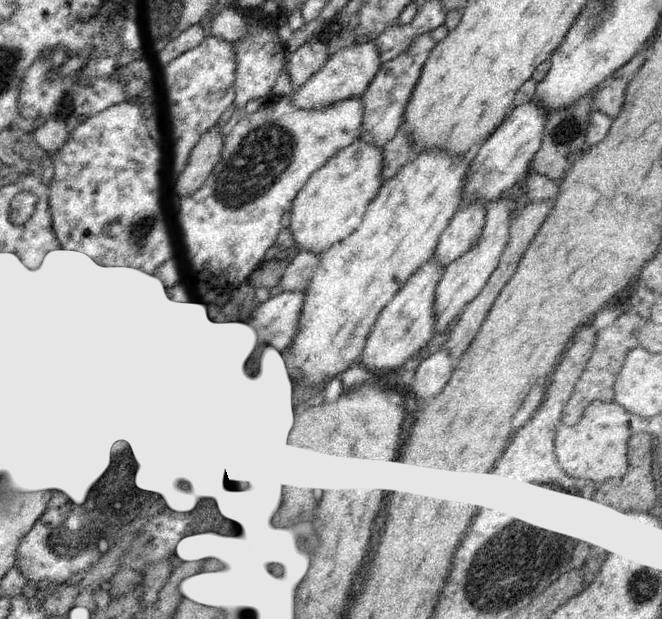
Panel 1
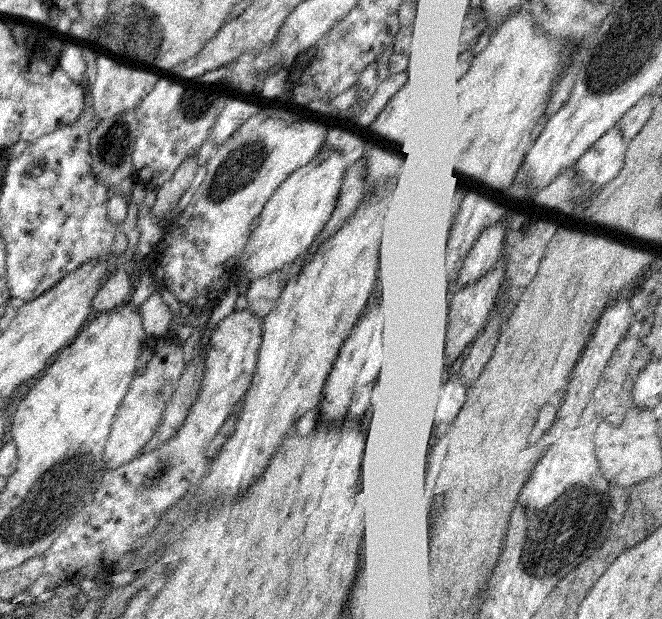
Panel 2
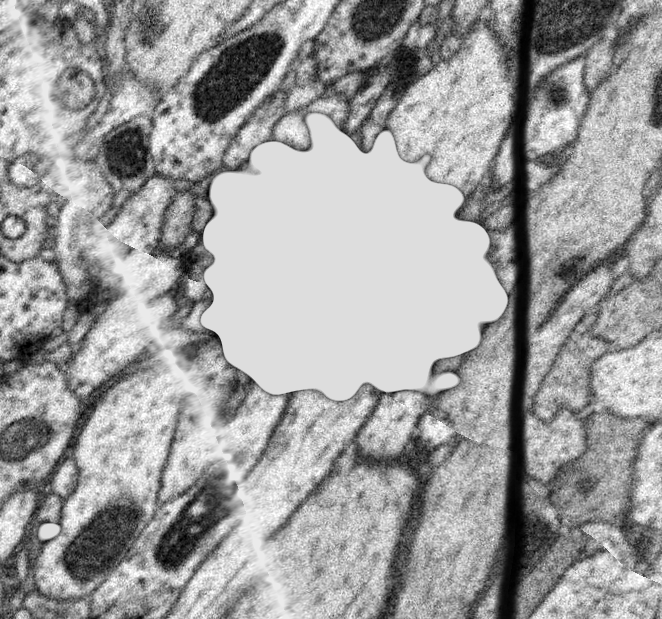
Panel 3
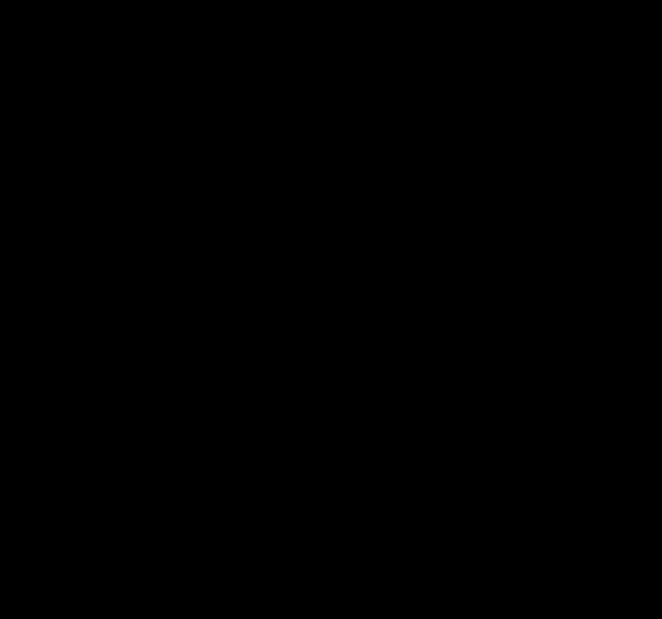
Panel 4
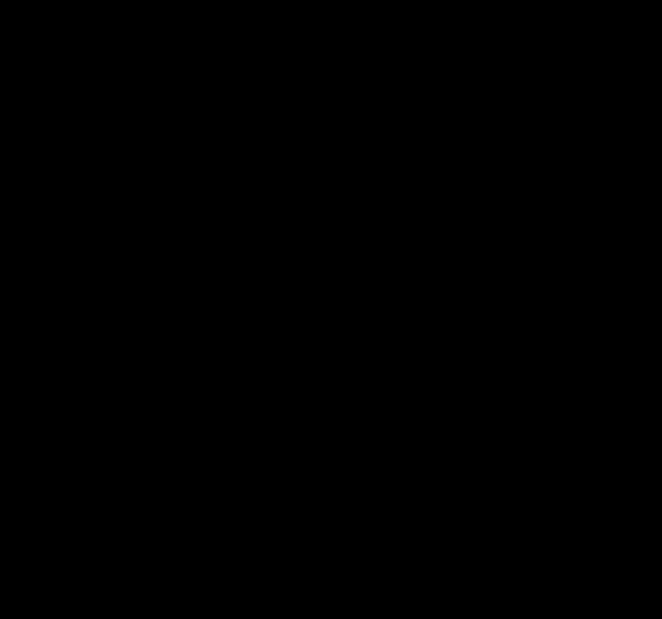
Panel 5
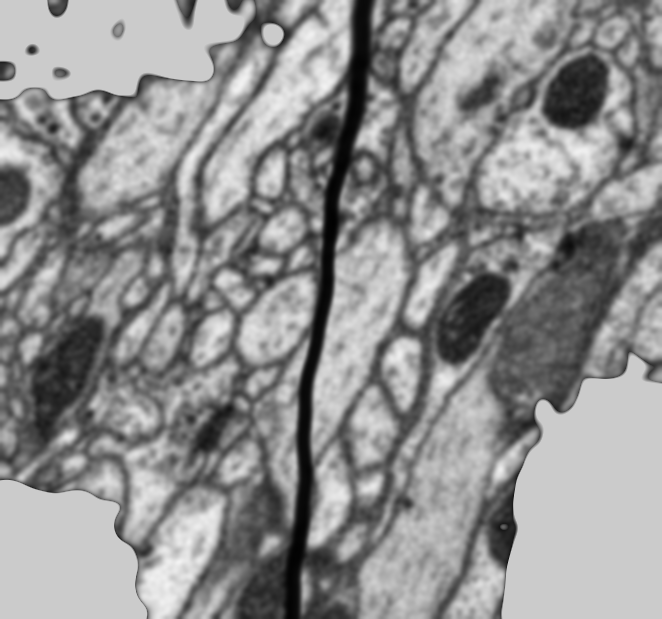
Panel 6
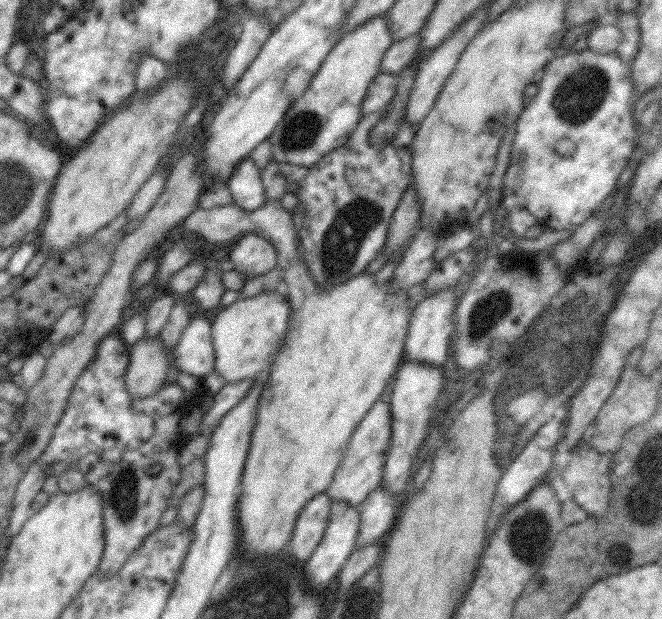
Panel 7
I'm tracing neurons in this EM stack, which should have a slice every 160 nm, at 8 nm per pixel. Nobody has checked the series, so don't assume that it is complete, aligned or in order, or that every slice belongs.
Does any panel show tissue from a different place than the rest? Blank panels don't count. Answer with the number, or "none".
none

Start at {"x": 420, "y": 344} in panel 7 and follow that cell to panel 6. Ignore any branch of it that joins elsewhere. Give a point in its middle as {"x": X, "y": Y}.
{"x": 433, "y": 275}

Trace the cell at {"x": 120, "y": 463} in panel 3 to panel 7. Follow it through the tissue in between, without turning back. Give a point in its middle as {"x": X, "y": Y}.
{"x": 48, "y": 562}

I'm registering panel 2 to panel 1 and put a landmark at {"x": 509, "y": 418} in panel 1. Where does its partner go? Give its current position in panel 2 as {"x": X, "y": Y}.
{"x": 527, "y": 428}

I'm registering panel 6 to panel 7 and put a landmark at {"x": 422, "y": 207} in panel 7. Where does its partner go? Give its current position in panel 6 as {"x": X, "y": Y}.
{"x": 407, "y": 206}

